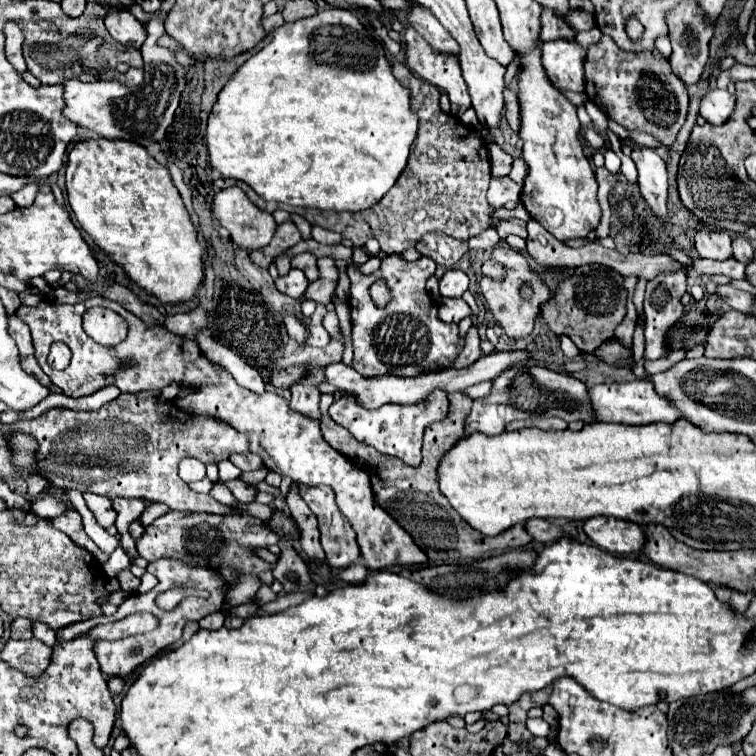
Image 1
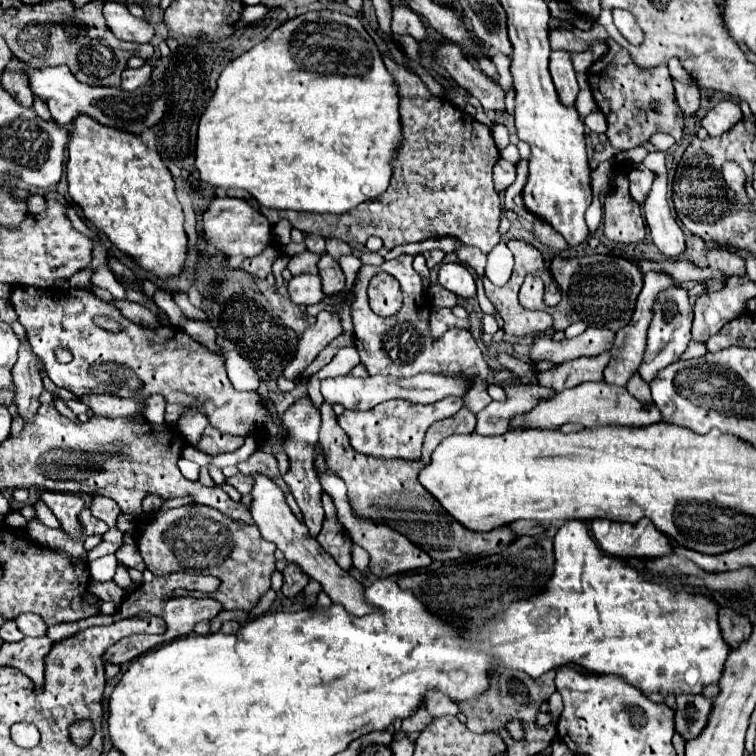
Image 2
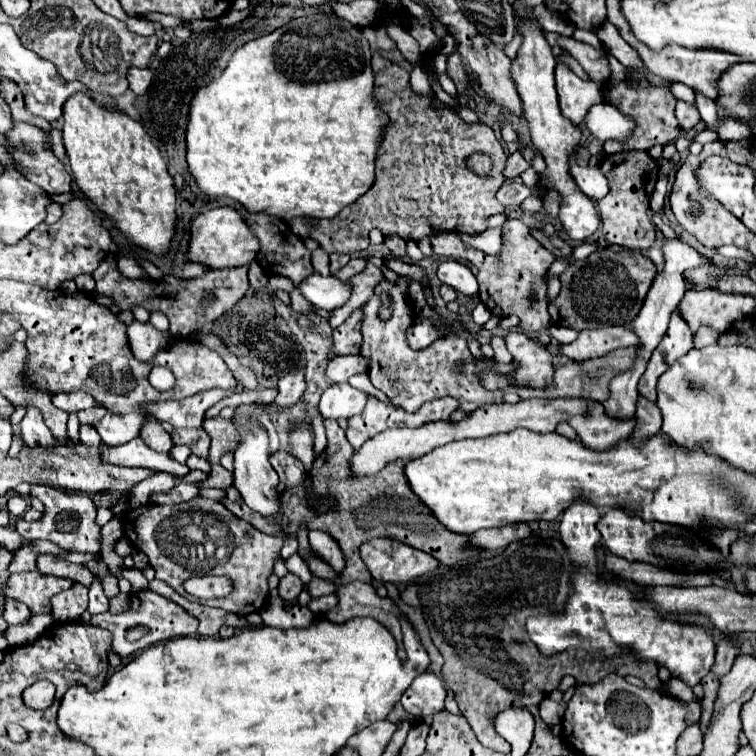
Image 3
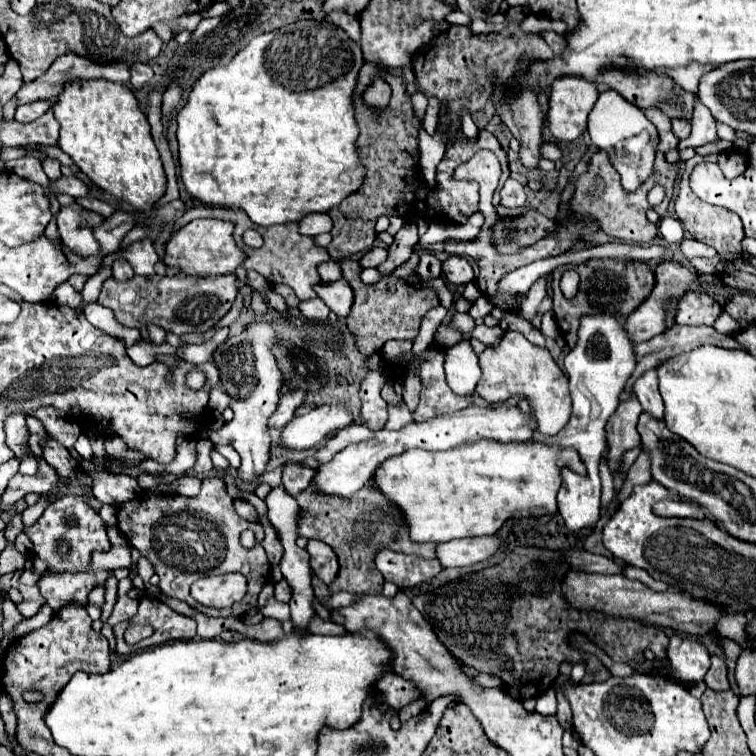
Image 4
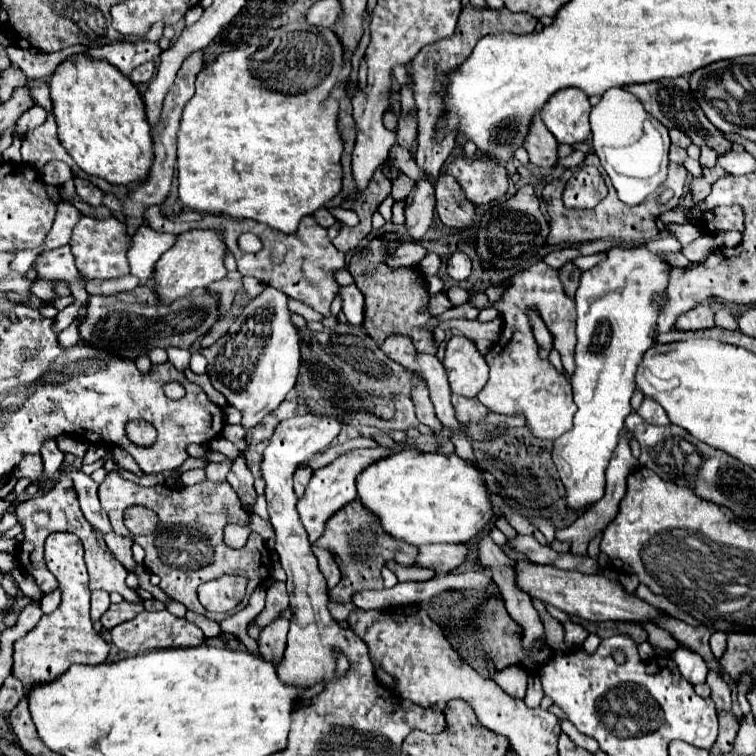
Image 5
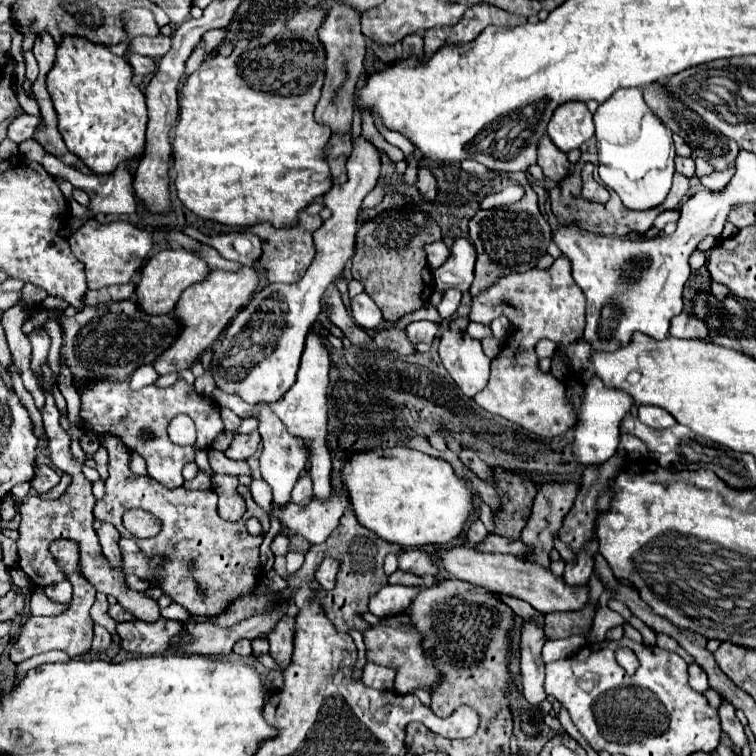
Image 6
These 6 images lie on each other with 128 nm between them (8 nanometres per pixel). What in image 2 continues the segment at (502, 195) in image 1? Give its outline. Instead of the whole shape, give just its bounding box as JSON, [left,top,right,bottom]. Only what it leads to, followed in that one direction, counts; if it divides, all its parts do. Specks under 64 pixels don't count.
[494,158,516,192]

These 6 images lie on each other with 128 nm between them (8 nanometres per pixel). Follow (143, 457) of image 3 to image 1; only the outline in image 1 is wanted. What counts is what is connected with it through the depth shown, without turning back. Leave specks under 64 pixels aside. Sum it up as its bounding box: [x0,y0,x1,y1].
[182,458,206,482]

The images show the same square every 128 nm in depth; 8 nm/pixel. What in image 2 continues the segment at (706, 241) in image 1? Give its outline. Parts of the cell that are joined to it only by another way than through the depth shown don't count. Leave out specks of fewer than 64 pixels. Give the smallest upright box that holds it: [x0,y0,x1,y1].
[708,248,746,278]

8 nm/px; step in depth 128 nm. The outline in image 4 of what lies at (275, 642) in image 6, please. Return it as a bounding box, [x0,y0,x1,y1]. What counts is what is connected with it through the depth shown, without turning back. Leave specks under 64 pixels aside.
[240,618,286,642]

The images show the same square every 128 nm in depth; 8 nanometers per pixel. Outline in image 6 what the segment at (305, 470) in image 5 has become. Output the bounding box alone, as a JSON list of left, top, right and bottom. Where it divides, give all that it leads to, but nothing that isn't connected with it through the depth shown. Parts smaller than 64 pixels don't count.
[292,476,312,506]

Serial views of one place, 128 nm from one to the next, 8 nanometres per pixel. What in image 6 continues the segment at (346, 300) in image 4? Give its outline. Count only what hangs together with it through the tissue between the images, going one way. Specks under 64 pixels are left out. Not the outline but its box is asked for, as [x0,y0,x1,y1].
[350,294,382,330]

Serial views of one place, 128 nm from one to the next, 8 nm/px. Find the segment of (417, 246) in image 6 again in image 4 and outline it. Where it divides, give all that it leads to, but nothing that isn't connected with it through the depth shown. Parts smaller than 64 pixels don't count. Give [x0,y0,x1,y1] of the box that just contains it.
[340,260,440,356]

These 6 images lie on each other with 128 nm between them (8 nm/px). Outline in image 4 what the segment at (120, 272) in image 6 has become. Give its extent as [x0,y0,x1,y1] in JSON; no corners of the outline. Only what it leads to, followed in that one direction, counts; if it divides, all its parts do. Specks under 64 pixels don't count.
[58,204,104,258]

